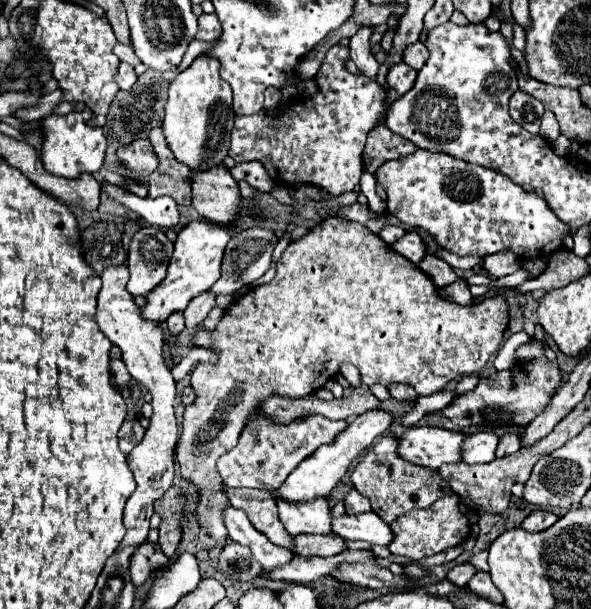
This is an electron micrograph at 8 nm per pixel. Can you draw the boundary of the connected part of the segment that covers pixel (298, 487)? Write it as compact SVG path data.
M372 409L372 411L366 411L364 415L360 415L356 421L350 423L350 427L338 435L338 439L332 443L332 445L322 445L316 453L312 453L306 461L300 463L300 467L296 467L286 483L276 491L276 495L284 497L286 501L292 501L292 503L300 503L300 501L312 501L312 499L318 499L318 497L328 497L330 491L340 483L342 475L346 473L348 465L366 449L372 445L372 441L382 435L390 425L392 425L394 417L388 409Z

